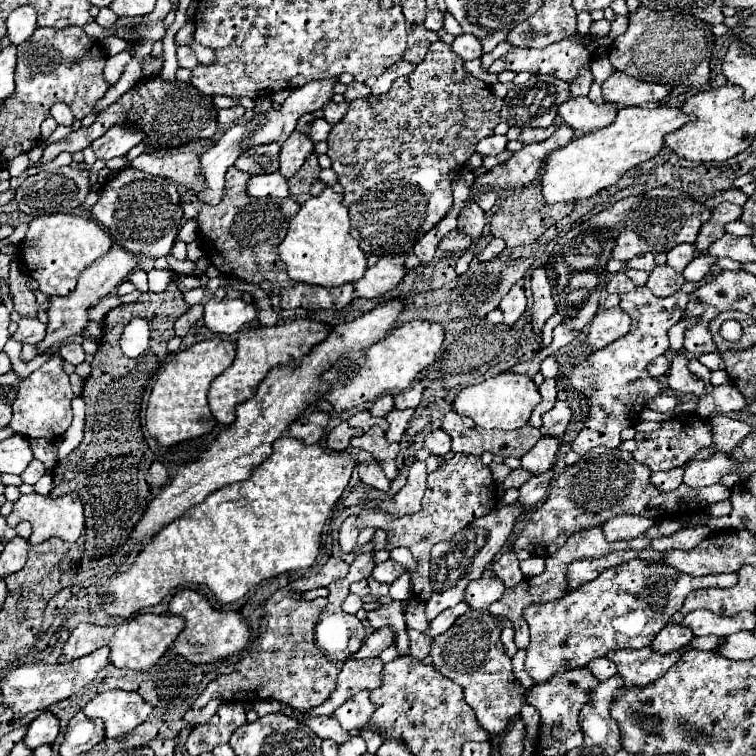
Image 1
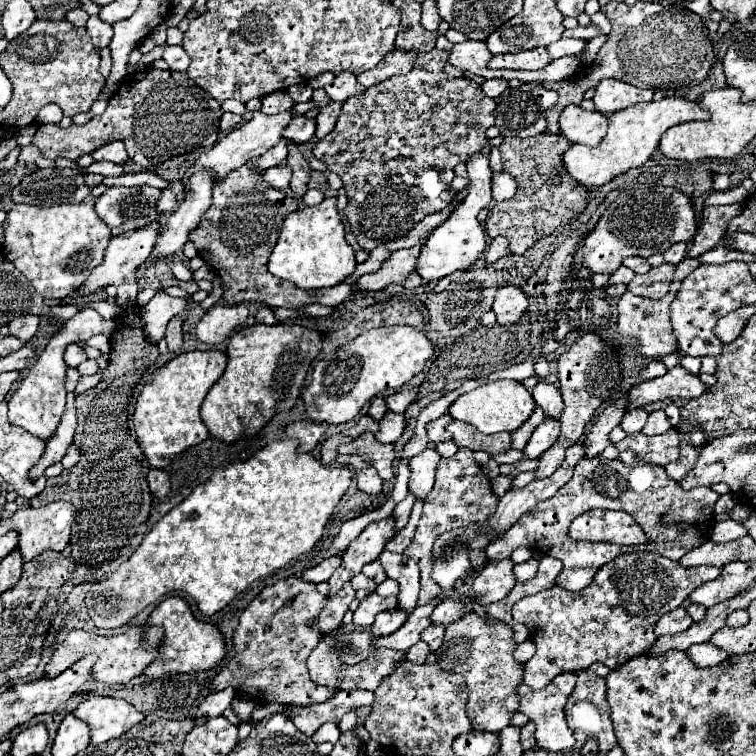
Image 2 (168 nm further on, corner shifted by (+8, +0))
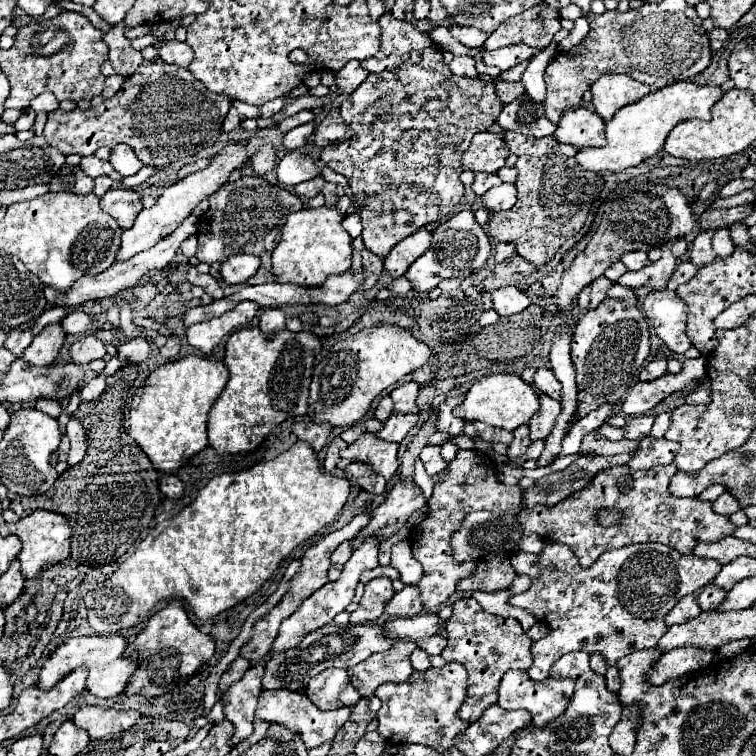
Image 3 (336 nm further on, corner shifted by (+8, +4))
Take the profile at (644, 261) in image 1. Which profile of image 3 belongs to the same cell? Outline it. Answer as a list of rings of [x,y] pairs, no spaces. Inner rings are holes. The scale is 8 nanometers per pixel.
[[[628,252],[622,256],[622,262],[628,266],[628,270],[640,270],[650,264],[646,252]]]

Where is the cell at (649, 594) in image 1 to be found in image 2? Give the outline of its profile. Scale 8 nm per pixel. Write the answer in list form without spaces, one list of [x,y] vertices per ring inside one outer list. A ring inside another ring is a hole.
[[[632,552],[632,554],[622,554],[612,562],[606,562],[596,572],[594,580],[578,592],[568,592],[560,586],[554,586],[550,590],[542,590],[538,594],[518,600],[512,608],[512,618],[528,626],[530,638],[538,646],[538,652],[524,664],[524,684],[540,690],[548,686],[554,676],[562,672],[586,670],[594,662],[602,662],[604,666],[614,670],[624,662],[628,662],[630,658],[646,654],[652,648],[652,644],[658,640],[658,636],[654,634],[656,622],[670,610],[678,608],[694,588],[698,588],[704,582],[716,580],[718,574],[720,568],[714,566],[684,568],[680,562],[668,560],[656,552]]]

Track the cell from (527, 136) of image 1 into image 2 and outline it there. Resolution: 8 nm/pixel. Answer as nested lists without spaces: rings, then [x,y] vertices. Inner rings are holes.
[[[538,134],[532,138],[504,138],[504,144],[500,146],[502,160],[504,160],[504,172],[508,172],[516,178],[518,194],[512,200],[500,202],[492,208],[492,212],[486,220],[486,232],[491,238],[506,236],[510,242],[512,254],[524,254],[534,242],[538,242],[540,238],[546,238],[560,226],[570,224],[584,212],[584,208],[588,204],[588,190],[582,184],[580,186],[576,184],[576,180],[568,174],[568,170],[562,162],[562,154],[570,146],[572,144],[564,136],[552,136],[552,134]]]

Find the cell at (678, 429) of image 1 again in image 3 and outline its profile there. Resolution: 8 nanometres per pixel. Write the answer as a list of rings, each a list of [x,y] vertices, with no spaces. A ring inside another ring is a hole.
[[[642,436],[642,438],[638,438],[638,448],[630,454],[628,466],[632,470],[646,470],[652,466],[670,464],[670,462],[674,462],[678,448],[680,448],[678,442],[672,442],[666,438]]]

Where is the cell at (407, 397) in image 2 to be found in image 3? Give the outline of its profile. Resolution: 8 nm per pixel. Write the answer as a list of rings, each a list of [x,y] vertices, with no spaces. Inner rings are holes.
[[[404,382],[400,384],[398,388],[394,388],[390,392],[392,400],[394,400],[394,410],[396,412],[404,412],[404,414],[414,414],[418,412],[418,406],[416,406],[416,396],[420,392],[420,386],[416,382]]]

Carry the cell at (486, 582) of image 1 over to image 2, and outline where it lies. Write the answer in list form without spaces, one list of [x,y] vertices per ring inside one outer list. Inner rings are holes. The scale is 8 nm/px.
[[[446,598],[442,600],[434,612],[430,614],[430,620],[432,624],[442,624],[442,626],[448,626],[452,622],[456,622],[458,618],[462,618],[470,608],[464,608],[462,602],[472,602],[470,598],[460,598],[460,600],[454,600],[454,598]]]

